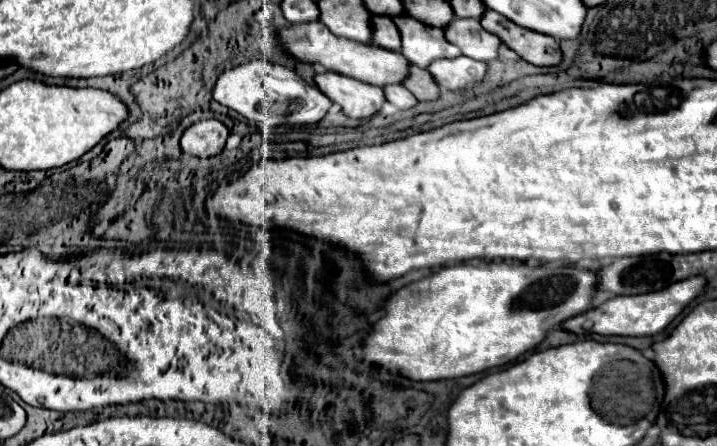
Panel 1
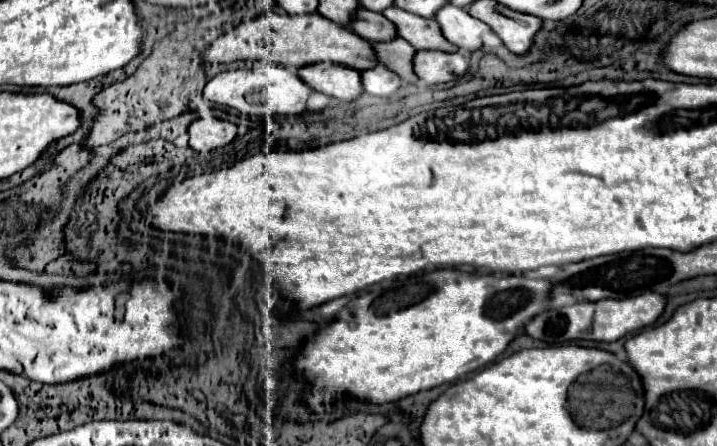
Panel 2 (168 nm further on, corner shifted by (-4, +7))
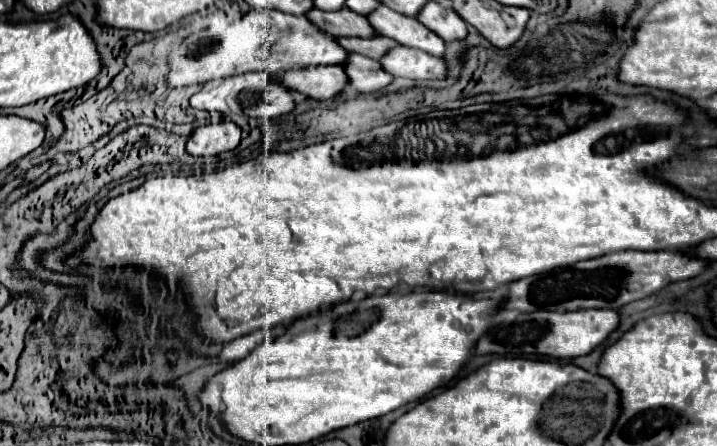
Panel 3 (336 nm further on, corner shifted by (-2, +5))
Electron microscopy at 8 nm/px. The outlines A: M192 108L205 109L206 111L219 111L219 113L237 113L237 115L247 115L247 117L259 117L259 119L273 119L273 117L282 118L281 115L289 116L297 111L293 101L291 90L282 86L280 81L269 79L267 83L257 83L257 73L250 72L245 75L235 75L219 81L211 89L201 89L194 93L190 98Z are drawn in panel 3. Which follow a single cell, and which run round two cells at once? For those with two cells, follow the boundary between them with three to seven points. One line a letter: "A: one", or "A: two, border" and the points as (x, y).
A: one

